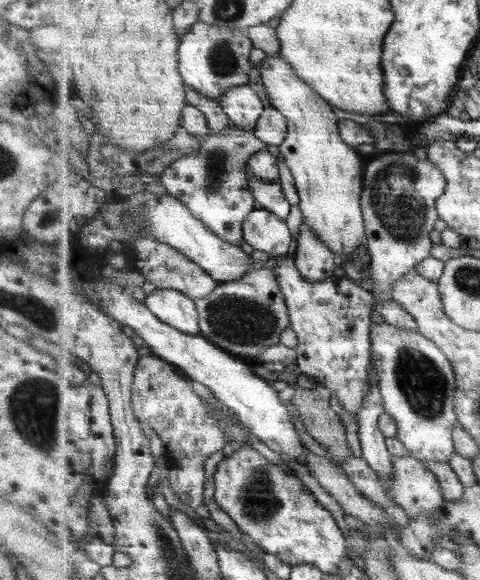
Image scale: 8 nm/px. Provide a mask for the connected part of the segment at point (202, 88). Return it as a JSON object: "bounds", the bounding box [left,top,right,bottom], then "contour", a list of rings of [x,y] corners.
{"bounds":[178,21,255,100],"contour":[[[198,21],[190,28],[189,33],[185,33],[181,38],[178,62],[184,83],[201,95],[209,99],[219,100],[224,96],[224,93],[227,93],[227,90],[250,83],[251,69],[255,66],[251,56],[255,47],[254,42],[247,33],[239,29],[209,25],[204,21]]]}

